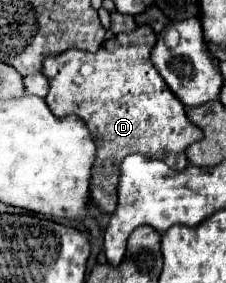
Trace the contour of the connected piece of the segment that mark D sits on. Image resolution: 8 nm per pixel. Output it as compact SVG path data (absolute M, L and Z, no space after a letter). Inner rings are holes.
M141 25L135 31L131 31L129 35L121 33L121 35L115 35L113 39L105 41L97 53L71 49L61 55L47 57L43 61L43 73L51 85L49 95L45 97L49 109L57 117L65 117L71 113L79 115L87 123L87 127L97 143L97 159L95 159L93 177L91 177L91 201L103 213L113 213L113 209L117 205L117 165L121 165L121 161L129 153L145 153L155 159L165 159L165 163L171 169L183 171L189 165L185 149L191 143L201 141L201 137L203 137L201 129L189 121L183 103L165 85L165 81L157 73L157 69L153 69L153 63L149 61L149 53L153 47L149 37L153 37L153 45L155 45L157 35L153 33L153 29L149 25Z

